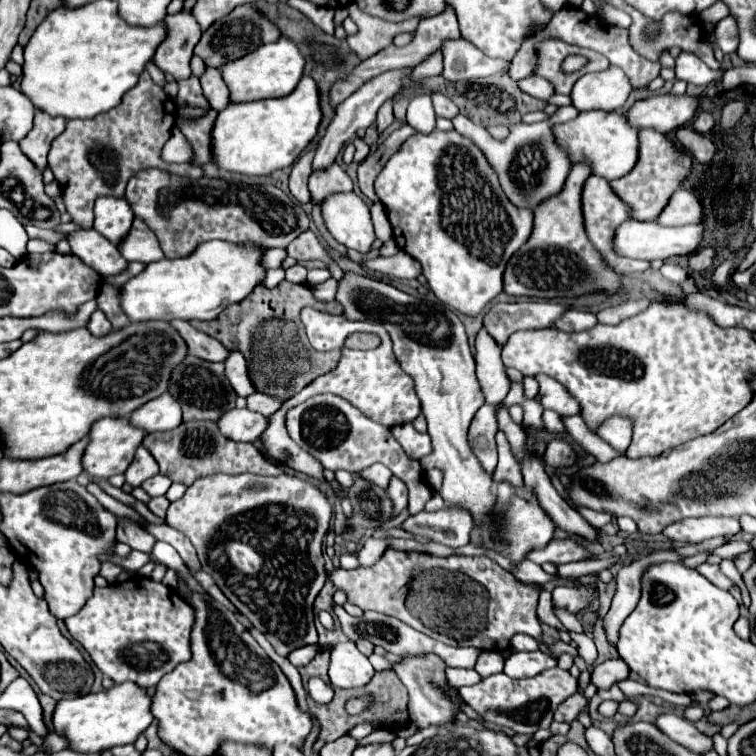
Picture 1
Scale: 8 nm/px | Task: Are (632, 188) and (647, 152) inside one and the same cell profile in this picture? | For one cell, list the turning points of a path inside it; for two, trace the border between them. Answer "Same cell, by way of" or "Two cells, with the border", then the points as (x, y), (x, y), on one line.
Same cell, by way of (644, 174)

